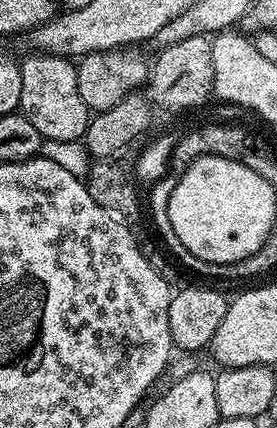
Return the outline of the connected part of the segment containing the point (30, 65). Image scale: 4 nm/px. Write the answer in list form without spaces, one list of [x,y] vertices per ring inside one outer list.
[[[48,52],[31,55],[19,61],[22,70],[22,102],[18,110],[23,116],[30,118],[30,123],[34,125],[34,130],[38,130],[41,141],[83,141],[84,131],[88,129],[90,109],[86,106],[86,102],[82,102],[82,94],[78,94],[76,64],[67,56],[51,56]]]

